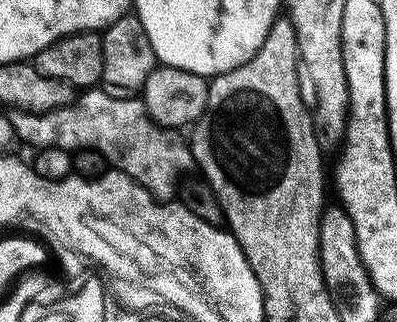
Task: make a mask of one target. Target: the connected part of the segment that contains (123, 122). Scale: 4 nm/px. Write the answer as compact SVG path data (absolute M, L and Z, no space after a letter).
M84 90L71 104L56 108L52 112L37 112L21 115L18 120L19 137L29 140L36 150L45 148L64 148L75 154L82 148L89 148L108 159L113 169L125 172L128 177L141 184L157 200L168 202L176 192L176 176L172 172L147 172L144 163L148 156L152 160L161 160L168 168L180 172L183 168L192 168L194 161L189 141L179 136L179 131L171 127L160 127L148 111L145 101L140 98L125 98L111 91Z

